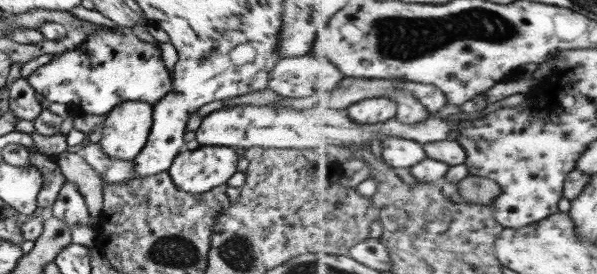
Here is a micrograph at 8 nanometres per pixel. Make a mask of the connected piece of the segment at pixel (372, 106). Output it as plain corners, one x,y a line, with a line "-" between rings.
387,96
374,97
354,103
345,113
360,124
385,123
398,114
398,103

